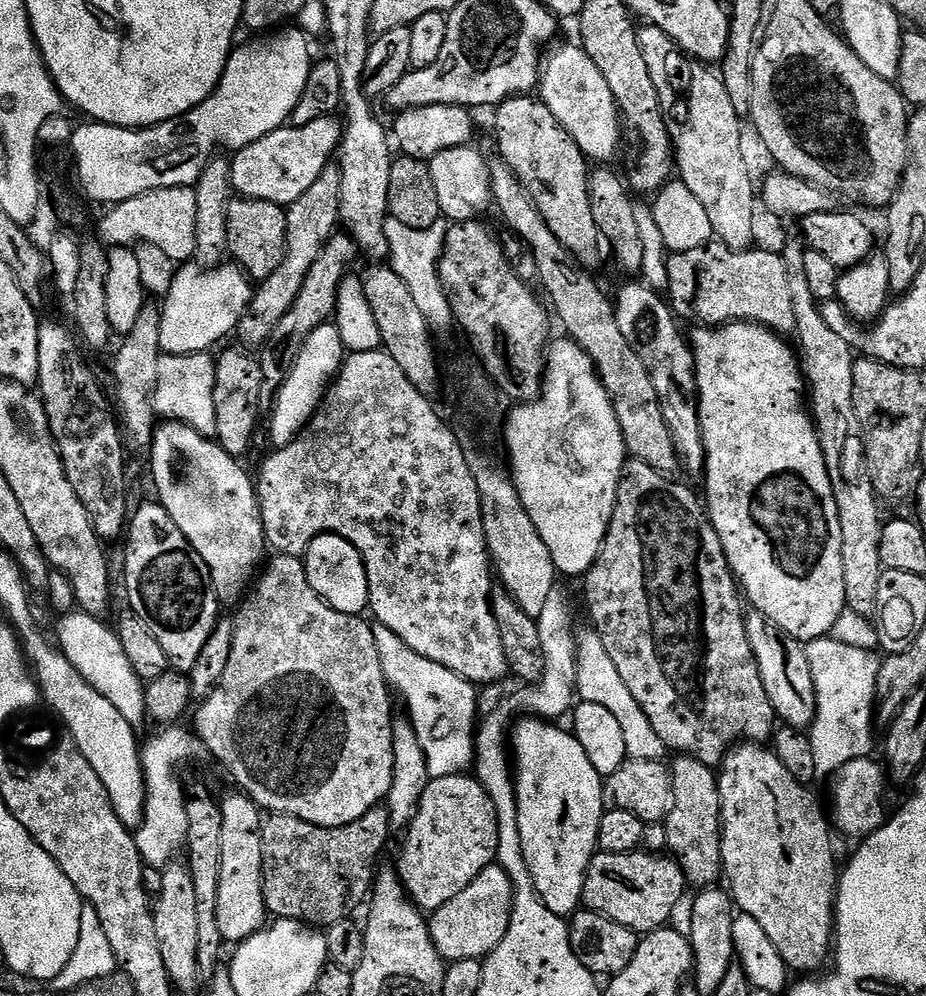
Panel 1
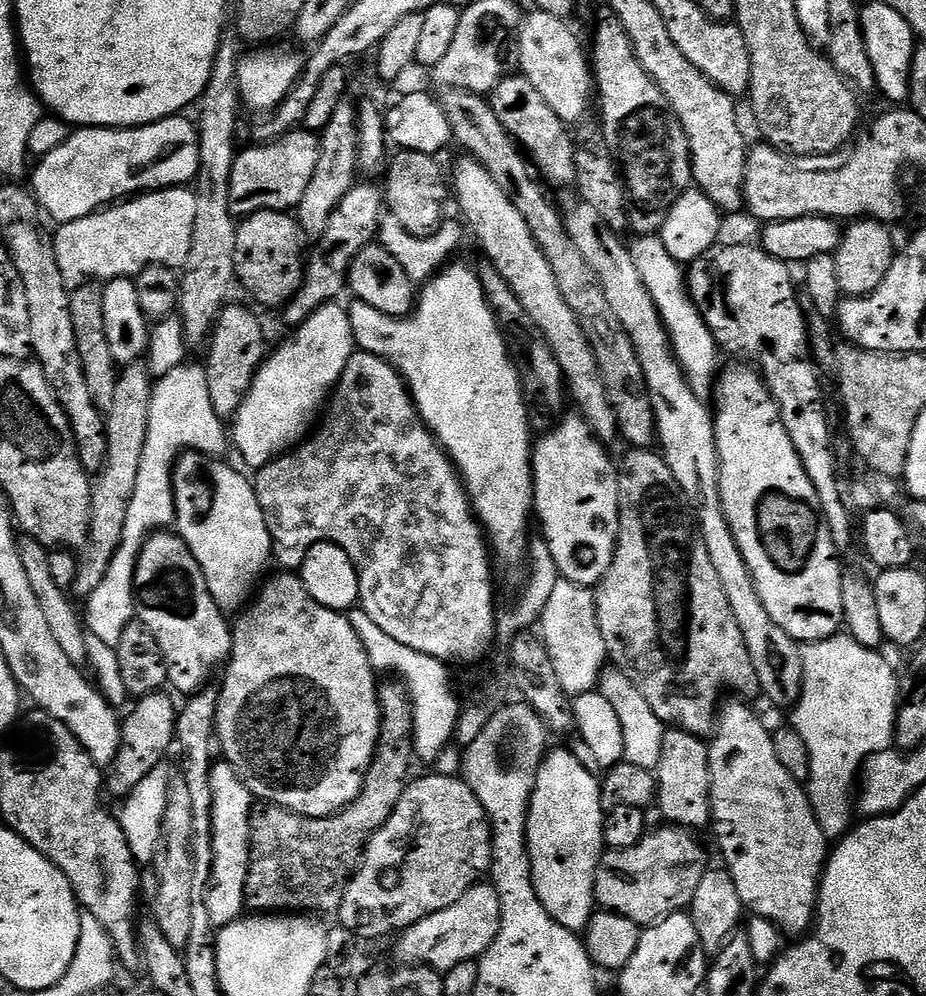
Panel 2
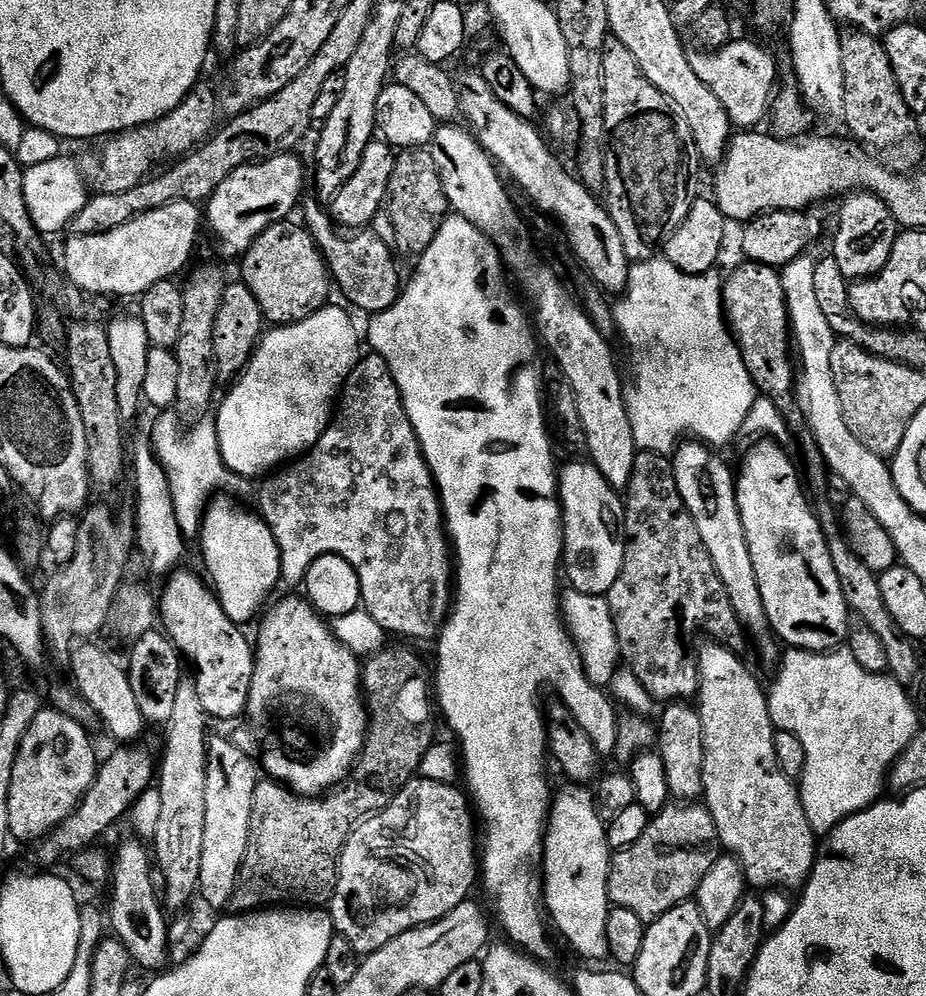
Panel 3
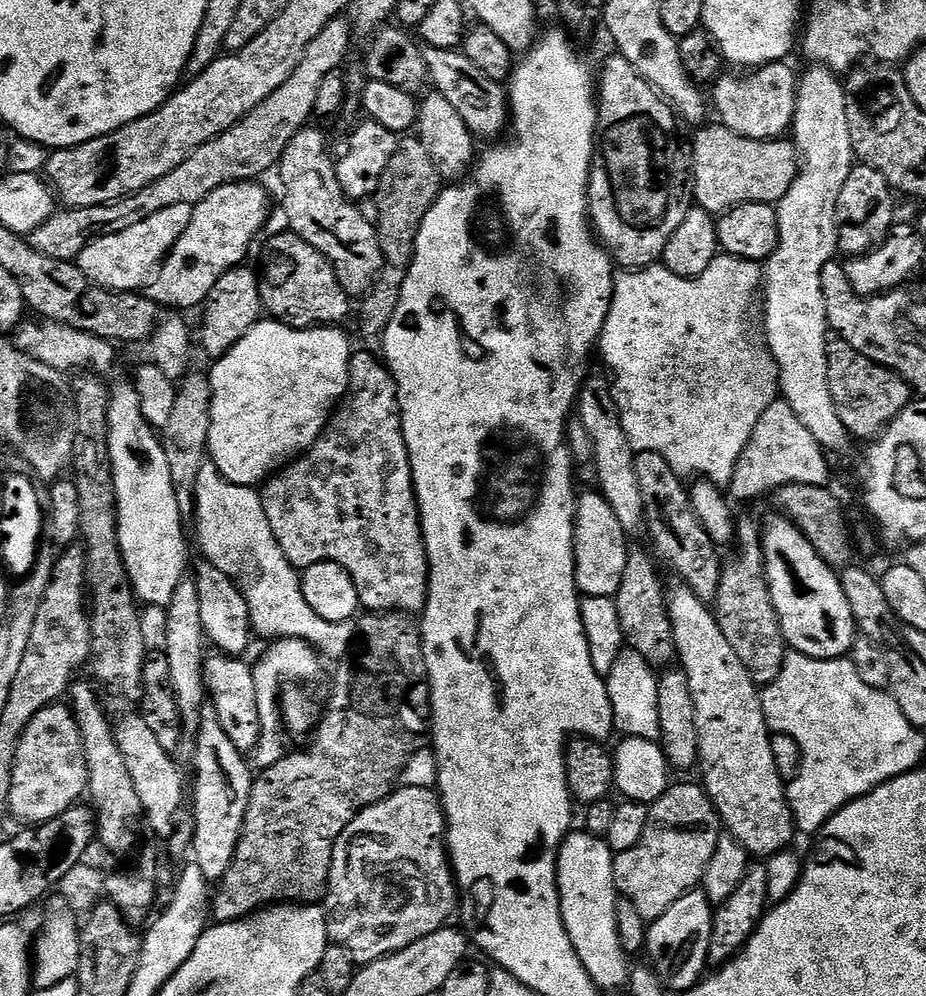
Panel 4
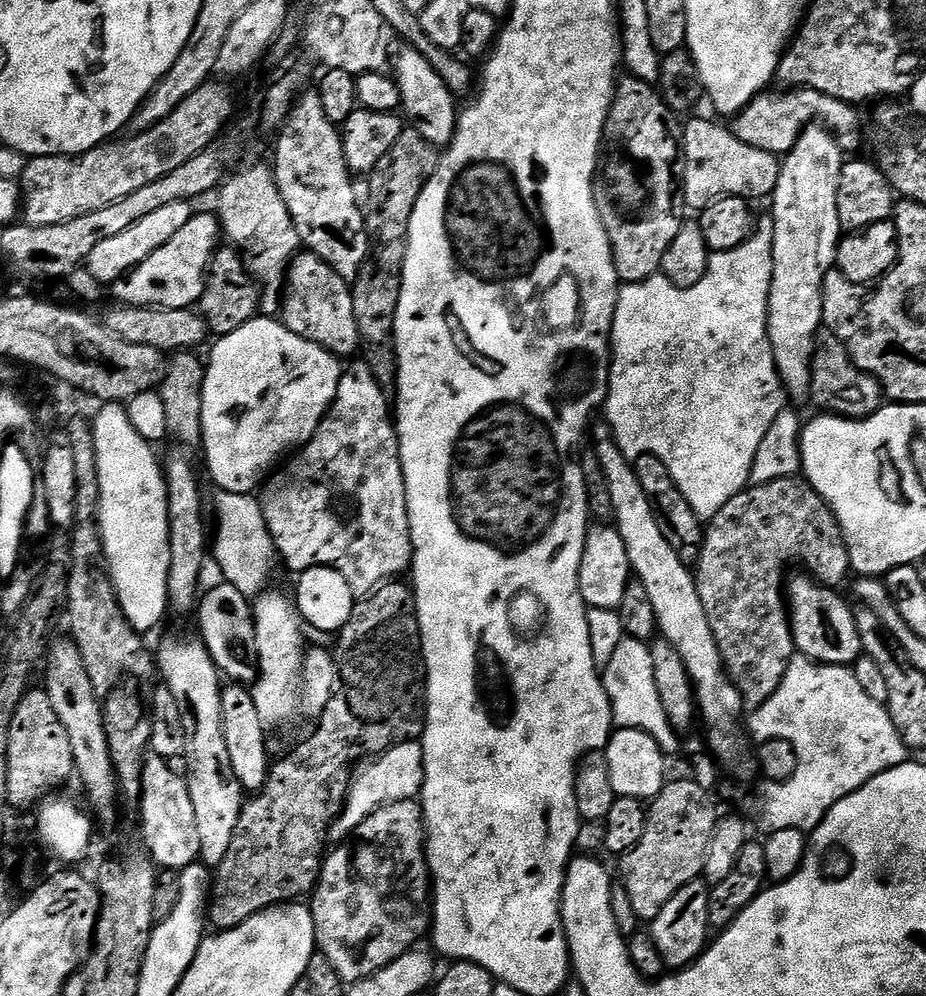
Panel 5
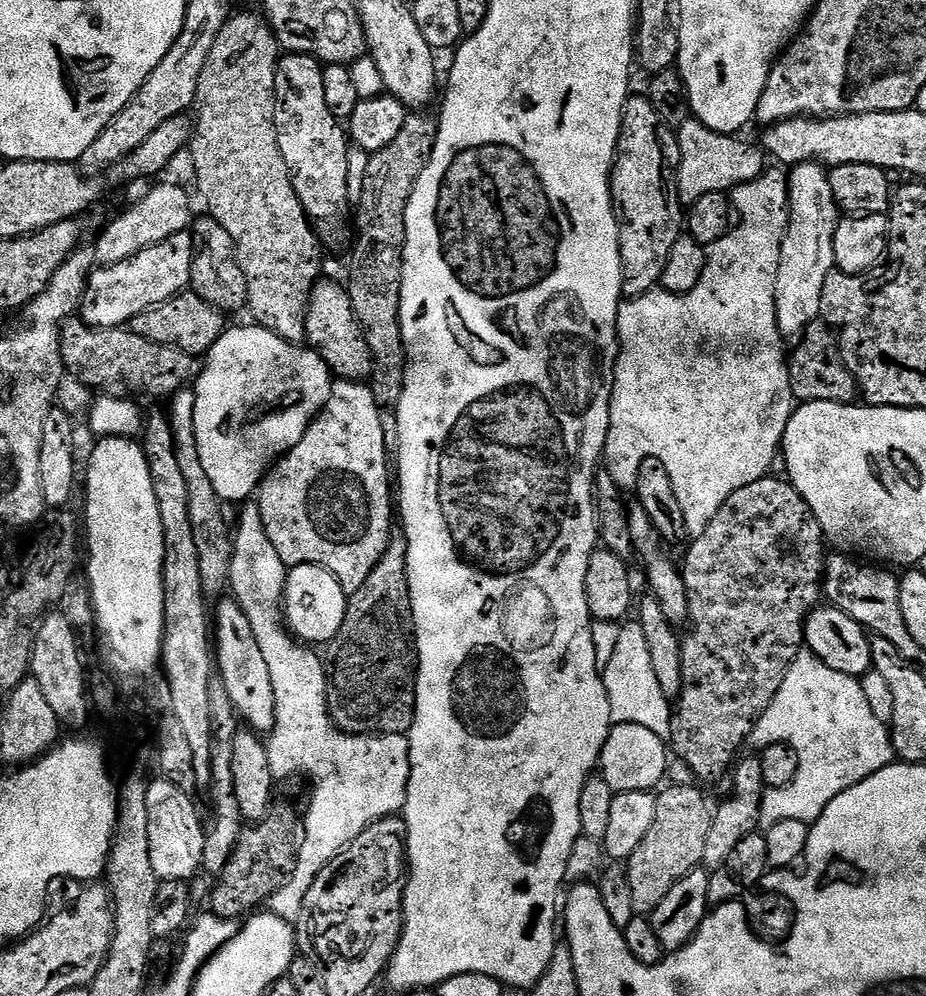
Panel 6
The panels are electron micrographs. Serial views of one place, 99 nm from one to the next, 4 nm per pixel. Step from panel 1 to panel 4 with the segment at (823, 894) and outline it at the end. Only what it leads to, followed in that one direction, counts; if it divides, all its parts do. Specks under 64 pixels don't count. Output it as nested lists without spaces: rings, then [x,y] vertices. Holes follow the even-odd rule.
[[[679,586],[680,588],[676,588],[667,593],[666,603],[668,605],[668,617],[670,618],[670,622],[672,623],[672,637],[674,638],[674,642],[676,643],[676,656],[678,657],[679,667],[683,668],[684,673],[686,674],[686,678],[690,682],[690,694],[694,698],[694,714],[697,715],[697,732],[698,732],[698,771],[700,770],[699,779],[702,781],[702,787],[705,792],[708,793],[708,797],[712,799],[712,805],[716,807],[716,815],[720,818],[720,823],[726,829],[727,835],[733,836],[739,844],[744,845],[744,848],[747,850],[749,854],[756,858],[767,858],[773,856],[776,852],[785,851],[789,847],[788,844],[792,840],[792,835],[797,835],[798,829],[795,824],[792,822],[792,811],[790,810],[790,806],[788,805],[788,793],[786,791],[786,781],[780,777],[778,774],[778,766],[774,766],[774,754],[770,754],[770,742],[772,741],[772,736],[770,735],[770,729],[768,727],[768,723],[764,720],[764,711],[762,710],[762,702],[760,701],[760,697],[762,695],[761,689],[758,687],[755,680],[753,680],[752,675],[748,673],[746,670],[746,666],[742,666],[742,658],[738,658],[738,654],[734,654],[734,646],[730,646],[730,642],[726,642],[726,634],[722,634],[722,630],[718,626],[718,622],[716,621],[716,613],[713,611],[711,607],[705,601],[702,601],[698,598],[696,594],[686,586]]]

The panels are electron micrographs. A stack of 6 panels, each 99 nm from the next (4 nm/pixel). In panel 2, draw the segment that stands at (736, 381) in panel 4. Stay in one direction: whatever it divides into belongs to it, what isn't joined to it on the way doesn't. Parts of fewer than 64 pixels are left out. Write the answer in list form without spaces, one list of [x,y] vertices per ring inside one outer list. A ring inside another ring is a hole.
[[[659,235],[636,236],[633,241],[630,251],[634,258],[634,266],[638,266],[638,274],[642,276],[642,282],[664,323],[664,329],[668,332],[676,361],[682,366],[684,377],[688,380],[693,394],[701,398],[707,397],[707,392],[709,395],[713,391],[718,380],[721,353],[712,337],[712,331],[708,329],[696,309],[696,304],[688,295],[685,269],[666,252]]]

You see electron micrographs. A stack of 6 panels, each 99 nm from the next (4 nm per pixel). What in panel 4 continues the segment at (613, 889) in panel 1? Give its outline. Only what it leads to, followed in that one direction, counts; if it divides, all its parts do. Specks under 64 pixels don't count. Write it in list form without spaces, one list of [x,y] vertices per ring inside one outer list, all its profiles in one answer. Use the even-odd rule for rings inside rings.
[[[673,783],[662,794],[662,798],[658,798],[650,805],[648,809],[648,821],[646,822],[646,830],[642,833],[642,842],[638,842],[638,846],[633,846],[625,852],[615,853],[614,856],[614,882],[616,883],[616,891],[623,899],[630,902],[630,906],[634,906],[634,910],[638,910],[638,914],[642,914],[642,918],[646,922],[651,922],[662,918],[662,914],[666,914],[666,910],[670,910],[670,906],[674,906],[674,902],[678,902],[678,898],[685,896],[687,892],[699,889],[701,887],[704,875],[706,874],[706,866],[710,866],[710,858],[714,858],[714,850],[718,846],[722,835],[722,825],[719,816],[716,815],[716,807],[712,805],[712,799],[708,797],[708,793],[704,791],[699,783],[696,784],[676,784]]]

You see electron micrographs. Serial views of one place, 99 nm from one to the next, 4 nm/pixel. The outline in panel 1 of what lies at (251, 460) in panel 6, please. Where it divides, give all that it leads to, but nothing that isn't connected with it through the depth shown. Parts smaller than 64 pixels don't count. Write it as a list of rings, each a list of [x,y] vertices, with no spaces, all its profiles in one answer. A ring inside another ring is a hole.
[[[329,322],[318,326],[318,330],[314,330],[314,334],[310,334],[310,338],[304,349],[300,351],[300,357],[294,362],[286,382],[274,396],[276,405],[272,408],[272,425],[269,426],[268,432],[272,435],[273,445],[276,448],[286,447],[291,440],[295,440],[303,432],[308,421],[320,408],[320,403],[324,401],[324,393],[335,380],[345,359],[346,349],[335,323]]]

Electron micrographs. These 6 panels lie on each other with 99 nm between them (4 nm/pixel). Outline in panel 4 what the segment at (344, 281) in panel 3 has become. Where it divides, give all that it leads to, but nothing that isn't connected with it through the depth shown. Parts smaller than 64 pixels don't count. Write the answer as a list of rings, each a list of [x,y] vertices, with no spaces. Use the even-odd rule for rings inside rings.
[[[315,126],[300,131],[286,146],[278,165],[280,184],[284,187],[284,216],[288,219],[287,227],[293,234],[300,236],[310,246],[314,246],[328,261],[346,294],[350,298],[363,298],[371,292],[372,287],[380,279],[380,271],[384,265],[380,239],[375,224],[362,218],[357,205],[349,200],[338,182],[336,160],[328,153],[328,140]]]

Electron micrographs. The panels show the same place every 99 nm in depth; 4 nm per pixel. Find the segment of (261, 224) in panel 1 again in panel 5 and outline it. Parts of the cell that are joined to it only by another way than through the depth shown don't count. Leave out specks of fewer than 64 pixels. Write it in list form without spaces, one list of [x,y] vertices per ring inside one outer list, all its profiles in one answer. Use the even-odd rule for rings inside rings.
[[[301,251],[288,267],[288,279],[282,293],[282,322],[291,332],[298,334],[298,338],[306,338],[328,352],[333,352],[338,358],[352,356],[361,351],[358,322],[354,318],[354,298],[349,281],[339,276],[337,272],[313,252]]]

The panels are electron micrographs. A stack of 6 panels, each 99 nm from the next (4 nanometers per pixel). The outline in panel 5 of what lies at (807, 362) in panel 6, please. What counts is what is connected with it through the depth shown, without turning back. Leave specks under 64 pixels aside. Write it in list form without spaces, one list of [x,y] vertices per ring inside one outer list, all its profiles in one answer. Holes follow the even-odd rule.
[[[821,327],[816,334],[815,348],[812,351],[812,391],[810,393],[811,403],[816,403],[817,409],[834,416],[846,416],[849,420],[863,420],[865,416],[873,416],[885,403],[886,397],[880,388],[880,384],[869,372],[863,372],[861,368],[852,363],[850,354],[838,342],[835,334],[826,327]]]

